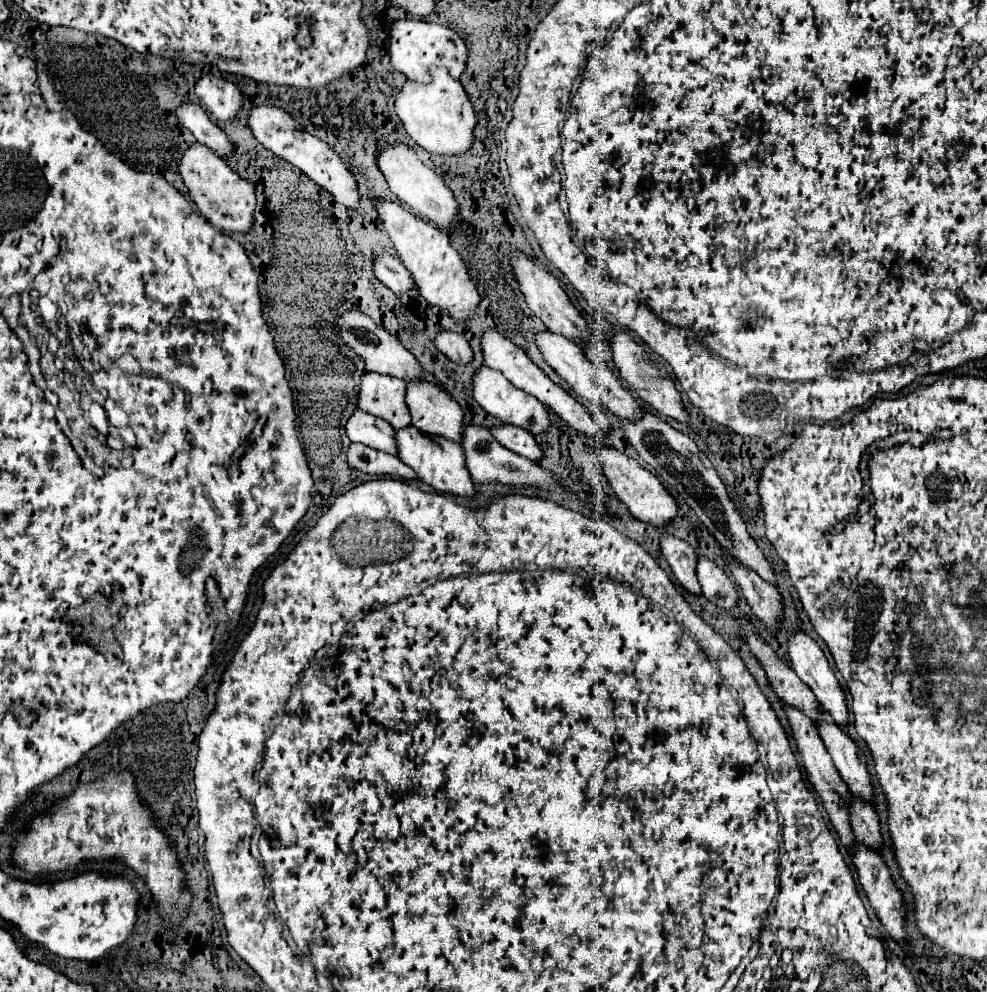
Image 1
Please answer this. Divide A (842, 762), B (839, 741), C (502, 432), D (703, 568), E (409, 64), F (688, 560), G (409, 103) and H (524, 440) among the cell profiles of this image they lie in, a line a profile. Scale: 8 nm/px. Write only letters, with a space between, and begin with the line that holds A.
A B
C H
D
E
F
G

